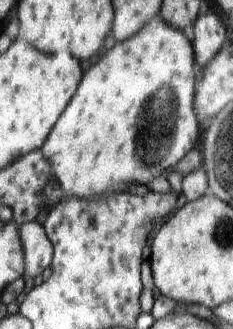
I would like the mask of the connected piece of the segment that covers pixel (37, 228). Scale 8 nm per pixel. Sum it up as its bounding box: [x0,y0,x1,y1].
[18,221,54,280]

